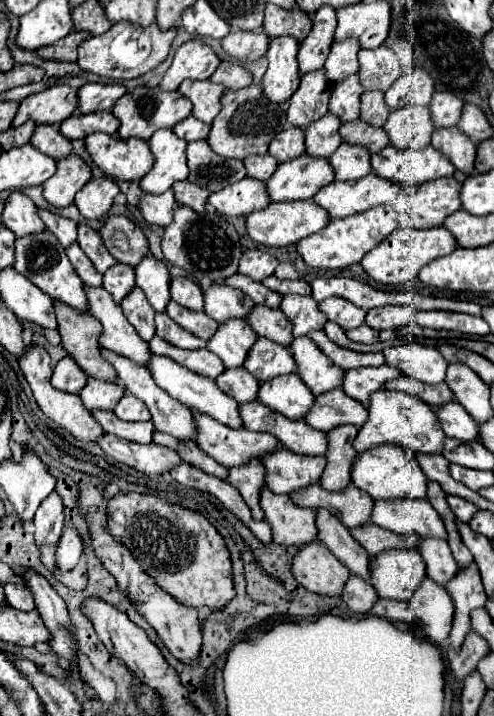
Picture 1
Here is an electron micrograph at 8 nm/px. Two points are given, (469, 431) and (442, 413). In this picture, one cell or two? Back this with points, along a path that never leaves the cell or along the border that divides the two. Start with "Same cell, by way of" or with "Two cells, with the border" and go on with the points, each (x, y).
Same cell, by way of (467, 425)

